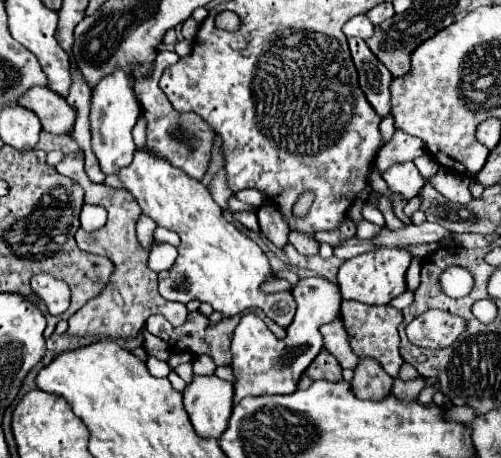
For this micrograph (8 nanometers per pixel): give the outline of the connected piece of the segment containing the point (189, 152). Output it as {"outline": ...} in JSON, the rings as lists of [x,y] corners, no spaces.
{"outline":[[[159,51],[157,59],[155,59],[153,75],[147,77],[147,79],[137,79],[135,93],[139,95],[143,115],[145,115],[145,121],[147,121],[147,151],[161,157],[161,159],[167,159],[171,165],[179,167],[189,177],[201,181],[203,175],[207,173],[207,167],[209,167],[209,161],[211,161],[215,131],[199,115],[175,111],[173,105],[169,103],[169,99],[165,97],[165,93],[157,85],[163,69],[167,69],[169,65],[175,65],[177,61],[179,61],[177,53]]]}

